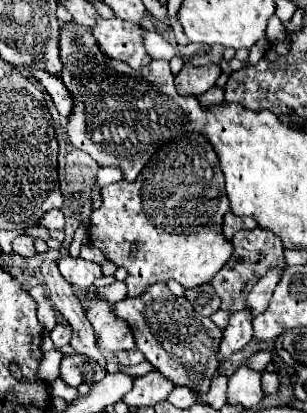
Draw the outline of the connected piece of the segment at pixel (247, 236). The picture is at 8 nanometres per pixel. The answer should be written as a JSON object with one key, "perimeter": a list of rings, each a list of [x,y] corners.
{"perimeter":[[[255,227],[255,229],[241,229],[233,235],[233,245],[235,251],[229,257],[229,261],[225,263],[225,267],[221,267],[221,271],[217,271],[217,275],[213,277],[211,285],[217,291],[217,295],[221,297],[221,309],[227,311],[243,311],[245,309],[245,299],[247,293],[251,291],[251,287],[257,283],[257,279],[261,279],[261,275],[265,275],[265,271],[269,267],[283,267],[285,259],[283,259],[283,243],[281,239],[263,227]]]}

